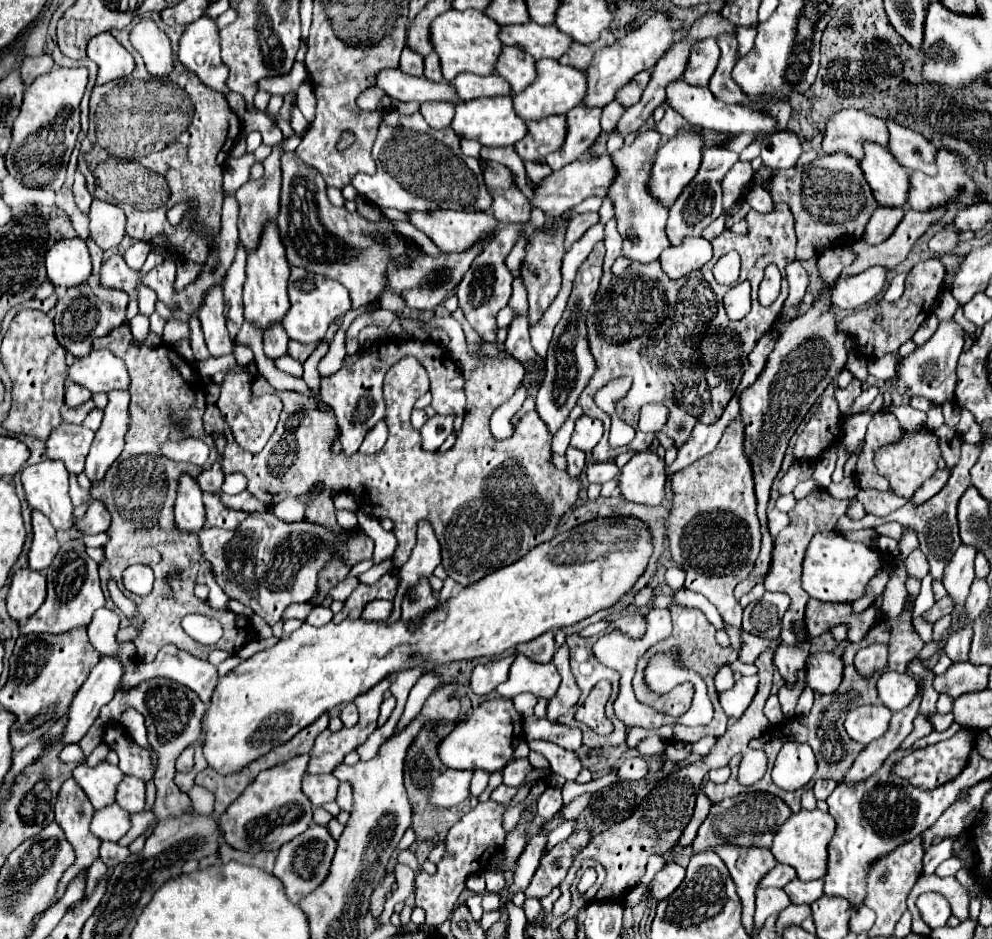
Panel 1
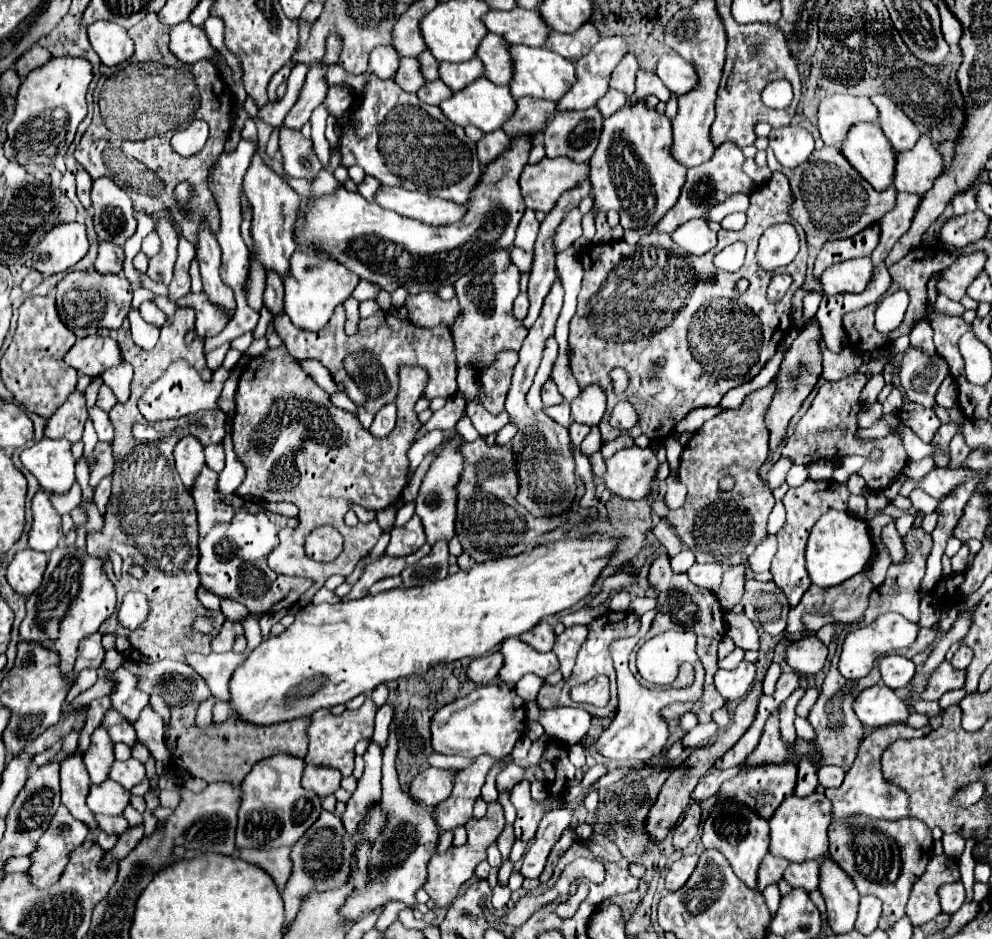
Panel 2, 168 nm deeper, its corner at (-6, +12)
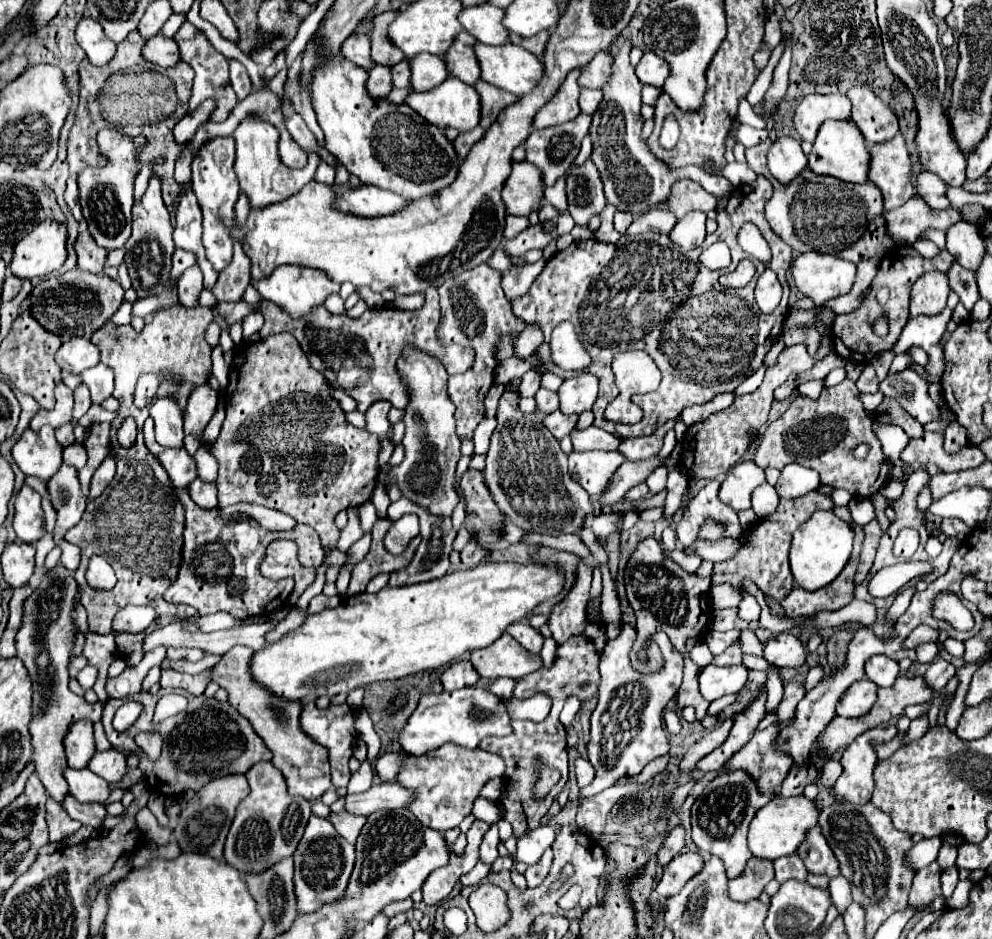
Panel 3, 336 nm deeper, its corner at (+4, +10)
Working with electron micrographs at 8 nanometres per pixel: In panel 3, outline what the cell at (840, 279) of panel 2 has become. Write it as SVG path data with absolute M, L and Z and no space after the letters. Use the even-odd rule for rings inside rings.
M804 253L792 267L798 289L812 297L814 303L826 303L850 293L856 277L856 265L834 255Z

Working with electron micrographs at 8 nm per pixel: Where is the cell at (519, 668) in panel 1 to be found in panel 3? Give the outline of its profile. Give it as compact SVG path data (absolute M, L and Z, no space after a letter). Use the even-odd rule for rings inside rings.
M504 633L498 641L494 641L494 645L474 651L470 661L484 679L498 679L498 677L520 679L542 667L540 655L526 653L526 649L522 649L508 633Z

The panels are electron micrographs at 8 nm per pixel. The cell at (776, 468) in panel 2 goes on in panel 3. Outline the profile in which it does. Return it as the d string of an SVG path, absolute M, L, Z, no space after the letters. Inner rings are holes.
M742 461L734 465L726 475L720 489L720 499L736 511L750 509L750 495L764 481L766 475L762 467L758 467L754 461Z

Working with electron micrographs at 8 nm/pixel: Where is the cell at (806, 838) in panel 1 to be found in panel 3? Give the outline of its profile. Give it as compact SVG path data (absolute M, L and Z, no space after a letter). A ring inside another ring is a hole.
M776 795L768 805L764 805L756 817L750 823L748 831L748 847L754 853L754 857L776 861L778 857L796 853L798 845L806 839L806 833L818 825L818 807L812 799L800 795L800 797L780 797Z

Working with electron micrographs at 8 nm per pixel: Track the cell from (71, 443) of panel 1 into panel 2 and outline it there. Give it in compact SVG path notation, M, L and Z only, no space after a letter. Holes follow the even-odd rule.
M72 391L64 405L52 415L46 423L44 435L48 439L68 439L70 443L76 443L82 437L84 423L88 419L88 411L84 405L84 393L82 391Z

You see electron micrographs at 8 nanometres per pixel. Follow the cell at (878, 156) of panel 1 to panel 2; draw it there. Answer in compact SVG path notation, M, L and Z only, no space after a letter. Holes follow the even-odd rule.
M852 125L840 153L876 191L884 191L888 185L892 185L896 159L886 135L878 125Z

